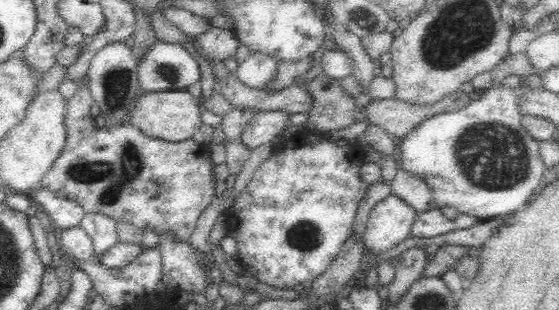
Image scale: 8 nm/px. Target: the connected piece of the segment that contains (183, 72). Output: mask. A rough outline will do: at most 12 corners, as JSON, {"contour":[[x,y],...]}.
{"contour":[[155,41],[138,62],[141,93],[186,90],[197,60],[180,44]]}

